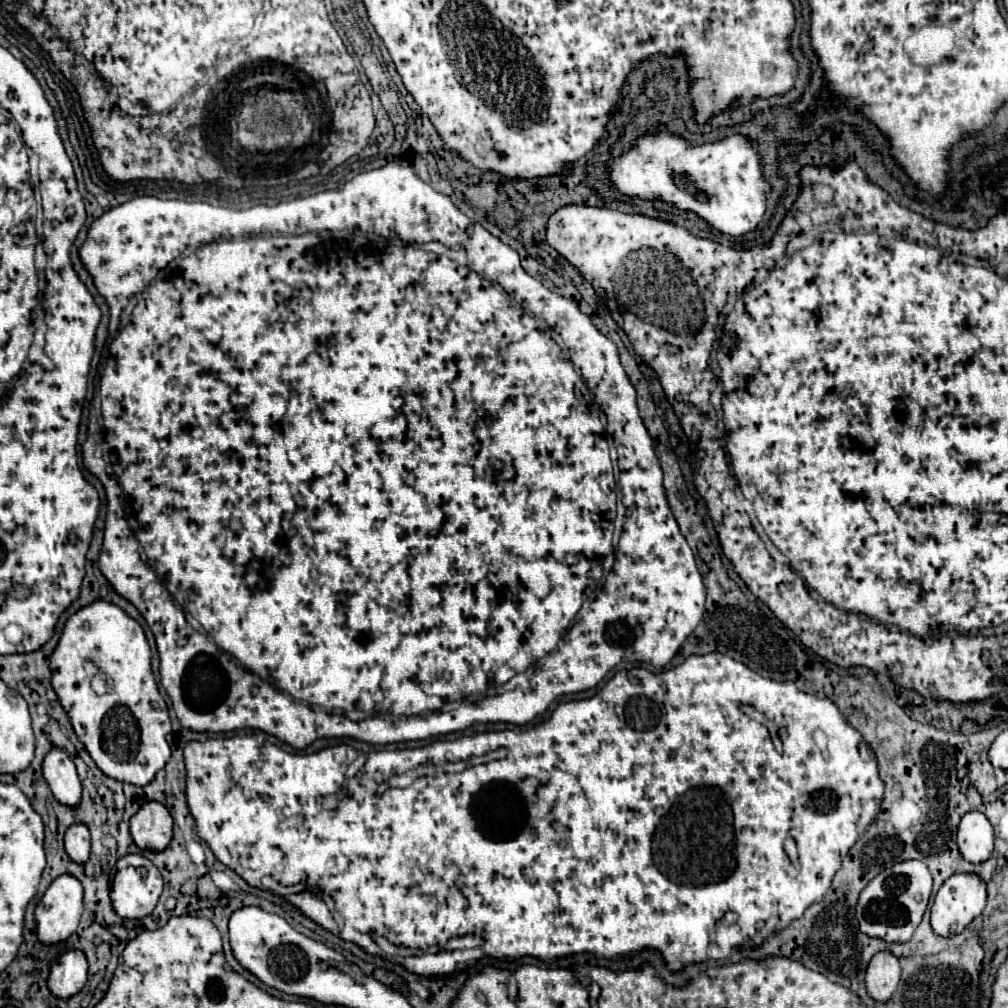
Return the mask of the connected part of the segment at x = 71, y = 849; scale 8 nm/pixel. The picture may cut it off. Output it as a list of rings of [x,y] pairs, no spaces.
[[[71,824],[65,832],[65,850],[71,860],[83,864],[89,860],[89,848],[91,848],[91,836],[89,828],[85,824]]]

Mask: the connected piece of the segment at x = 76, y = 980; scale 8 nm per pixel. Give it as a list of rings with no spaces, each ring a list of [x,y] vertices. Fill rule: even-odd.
[[[69,950],[63,952],[53,964],[51,964],[51,972],[49,972],[49,990],[57,996],[57,998],[71,998],[73,994],[77,994],[85,982],[87,982],[87,958],[83,954],[83,950]]]

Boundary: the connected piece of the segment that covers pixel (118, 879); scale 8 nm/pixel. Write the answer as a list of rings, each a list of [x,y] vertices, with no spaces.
[[[127,854],[117,860],[111,872],[111,902],[121,918],[143,918],[151,914],[155,904],[159,902],[161,892],[163,892],[161,872],[149,858],[141,854]]]

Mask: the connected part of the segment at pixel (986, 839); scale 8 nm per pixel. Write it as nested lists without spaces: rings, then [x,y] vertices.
[[[967,812],[961,818],[957,832],[957,846],[965,860],[981,864],[989,860],[993,852],[993,826],[981,812]]]

